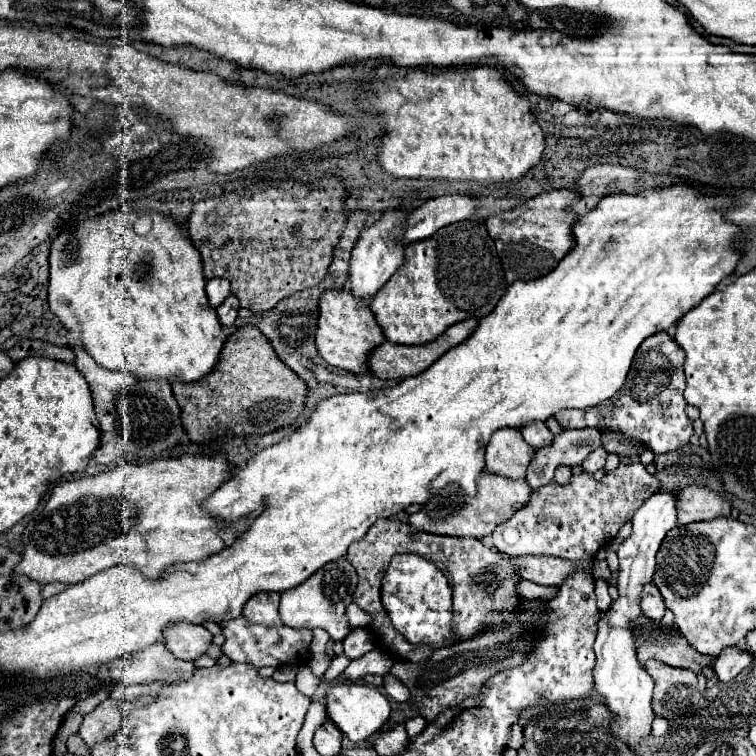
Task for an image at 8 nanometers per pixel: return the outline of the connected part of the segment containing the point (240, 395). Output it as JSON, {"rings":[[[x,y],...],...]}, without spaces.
{"rings":[[[244,325],[226,339],[218,363],[206,377],[194,383],[174,379],[170,385],[174,385],[184,429],[198,443],[228,433],[272,433],[296,423],[304,413],[304,381],[272,353],[272,345],[254,325]]]}

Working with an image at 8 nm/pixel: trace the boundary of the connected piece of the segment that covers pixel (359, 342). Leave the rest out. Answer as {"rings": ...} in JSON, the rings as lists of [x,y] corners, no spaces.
{"rings":[[[326,289],[320,295],[318,305],[318,329],[316,329],[316,349],[334,367],[362,375],[368,373],[366,359],[370,349],[384,343],[384,335],[376,317],[370,309],[370,297],[356,297],[348,289]]]}

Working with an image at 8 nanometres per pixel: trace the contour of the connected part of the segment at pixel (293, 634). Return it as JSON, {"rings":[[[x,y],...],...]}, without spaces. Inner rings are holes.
{"rings":[[[256,593],[256,597],[250,597],[242,609],[242,615],[236,619],[220,621],[220,631],[226,637],[222,645],[222,653],[234,661],[234,663],[250,663],[260,667],[272,665],[306,665],[310,659],[310,641],[312,631],[308,629],[292,629],[282,623],[278,613],[280,593]]]}

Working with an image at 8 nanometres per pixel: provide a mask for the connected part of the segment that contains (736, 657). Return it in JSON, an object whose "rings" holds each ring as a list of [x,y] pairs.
{"rings":[[[728,647],[714,661],[714,673],[722,683],[732,681],[748,663],[752,661],[752,653],[742,651],[740,647]]]}

